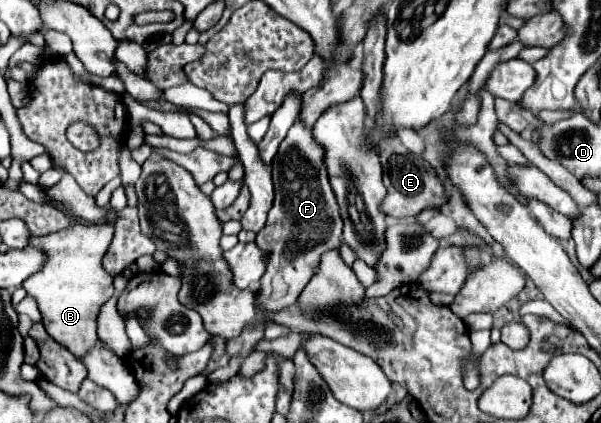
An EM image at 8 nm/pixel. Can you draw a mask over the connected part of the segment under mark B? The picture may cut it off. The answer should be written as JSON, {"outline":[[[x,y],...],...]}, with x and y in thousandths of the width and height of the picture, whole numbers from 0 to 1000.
{"outline":[[[148,532],[48,565],[48,584],[68,589],[78,603],[78,617],[68,641],[55,645],[38,669],[38,678],[45,697],[62,712],[78,787],[92,806],[115,820],[115,830],[128,844],[161,806],[158,754],[165,726],[188,697],[188,655],[168,626],[168,612],[185,579],[188,546],[188,532]]]}

